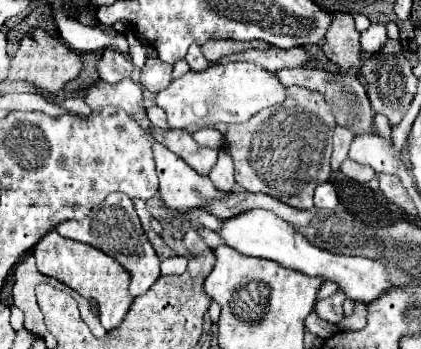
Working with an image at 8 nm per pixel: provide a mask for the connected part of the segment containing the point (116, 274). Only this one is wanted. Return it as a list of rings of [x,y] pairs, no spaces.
[[[55,230],[45,234],[45,238],[33,248],[33,256],[37,258],[37,268],[43,274],[61,280],[63,284],[71,286],[81,296],[93,300],[99,306],[99,310],[101,310],[99,318],[101,318],[101,324],[105,330],[113,330],[123,322],[125,314],[129,312],[131,302],[127,296],[129,274],[119,262],[115,262],[113,258],[109,258],[107,254],[103,254],[101,250],[97,250],[89,244],[63,238]]]

